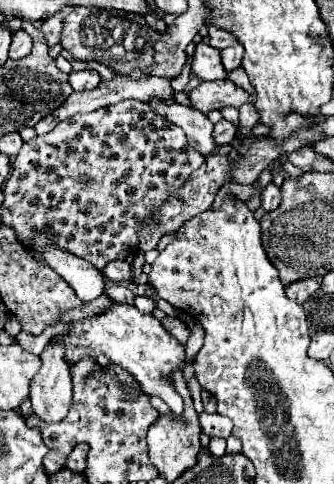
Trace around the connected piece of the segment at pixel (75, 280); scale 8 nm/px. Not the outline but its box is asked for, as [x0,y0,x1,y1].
[35,235,105,301]

